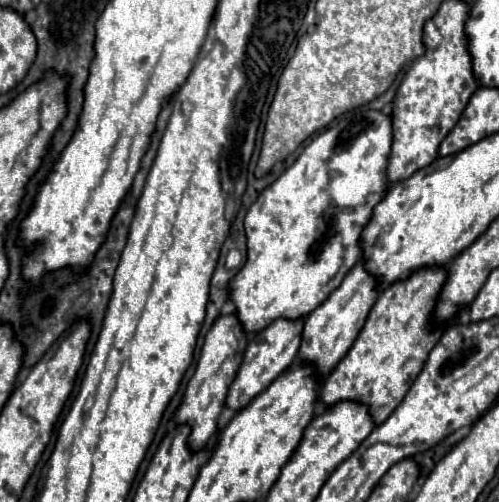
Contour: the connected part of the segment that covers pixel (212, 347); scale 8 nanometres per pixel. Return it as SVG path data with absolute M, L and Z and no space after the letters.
M230 313L230 315L222 315L214 321L212 329L206 335L200 359L198 359L198 367L194 377L188 383L188 389L184 393L182 405L176 411L176 421L178 423L188 423L192 427L190 433L190 447L192 449L202 449L206 447L208 439L218 431L216 421L218 415L226 403L226 395L228 395L228 387L232 385L232 379L236 377L236 371L240 369L244 351L248 345L248 333L242 329L238 315Z

